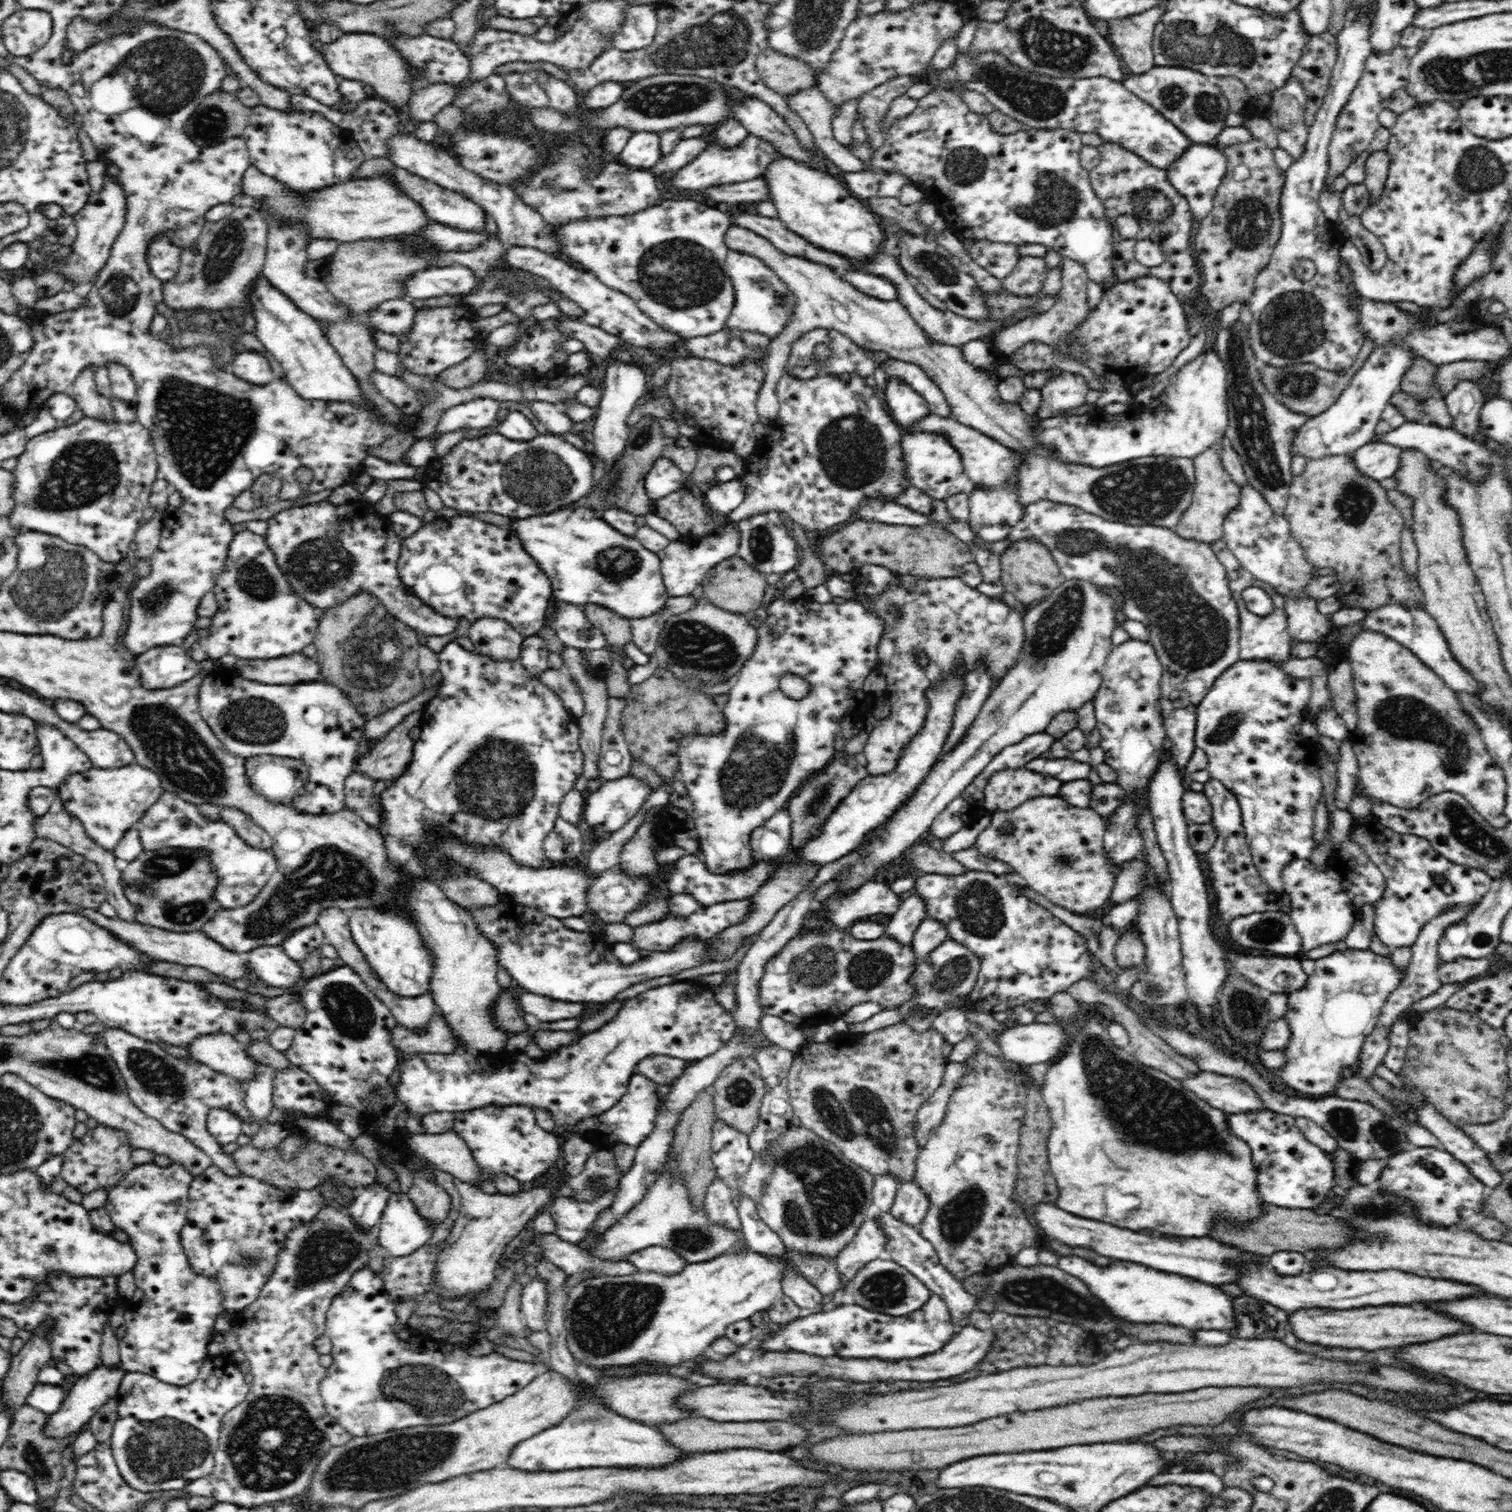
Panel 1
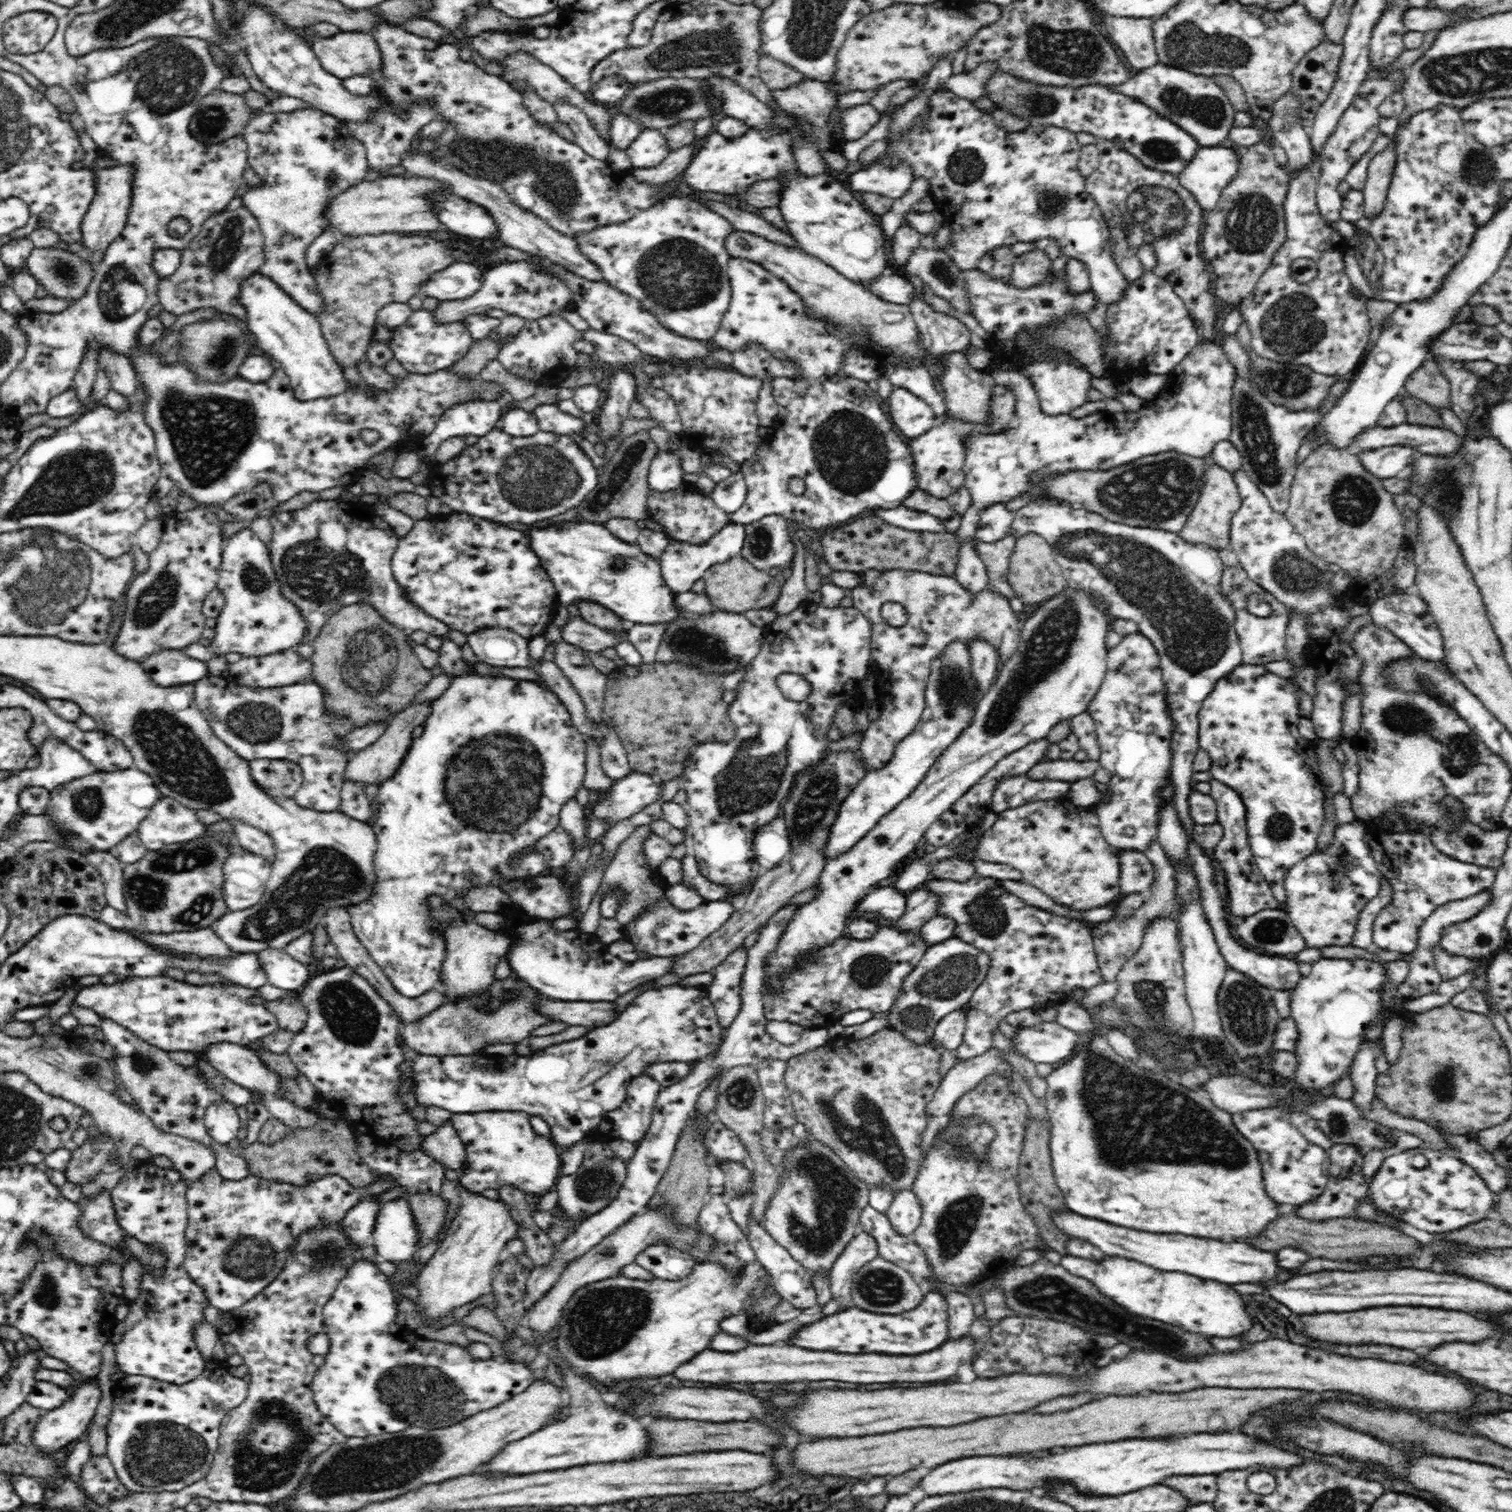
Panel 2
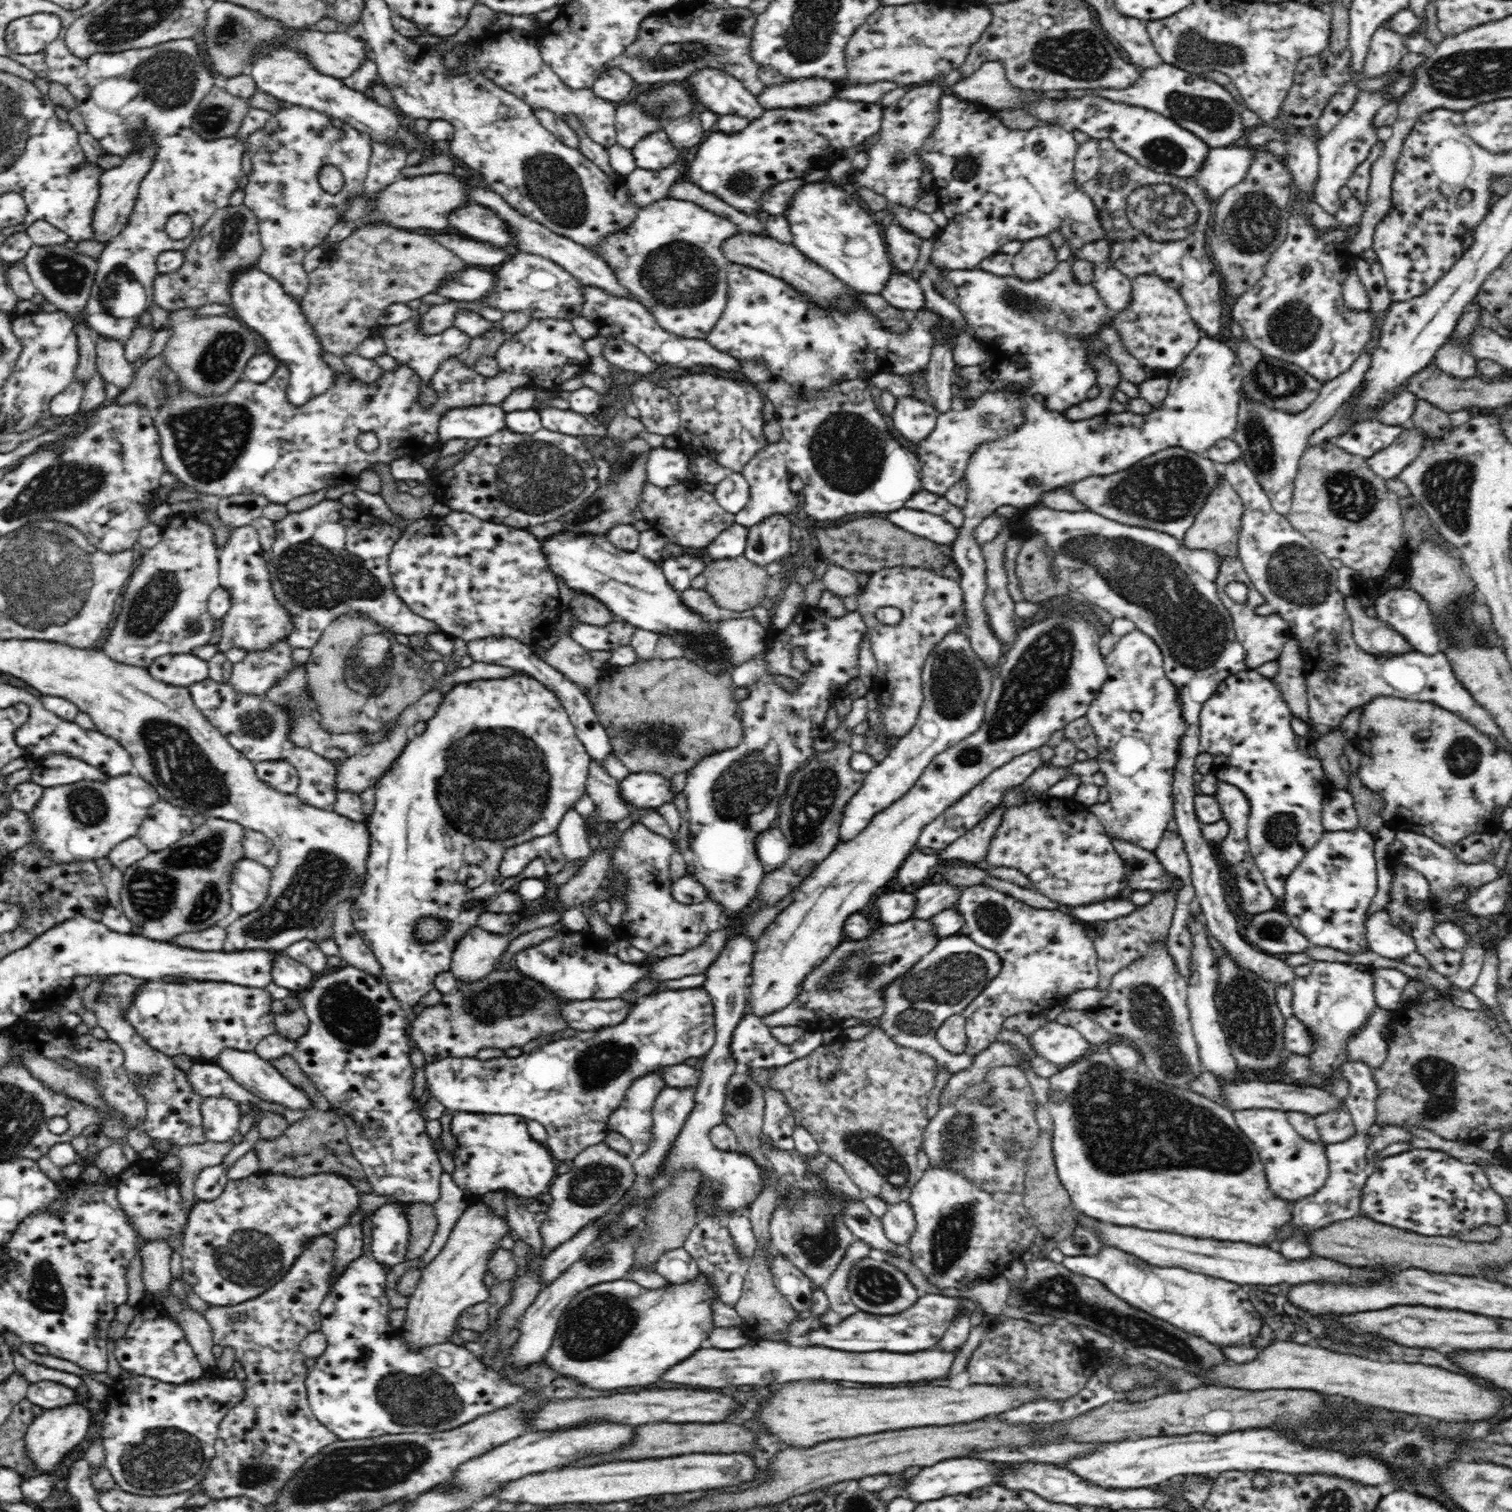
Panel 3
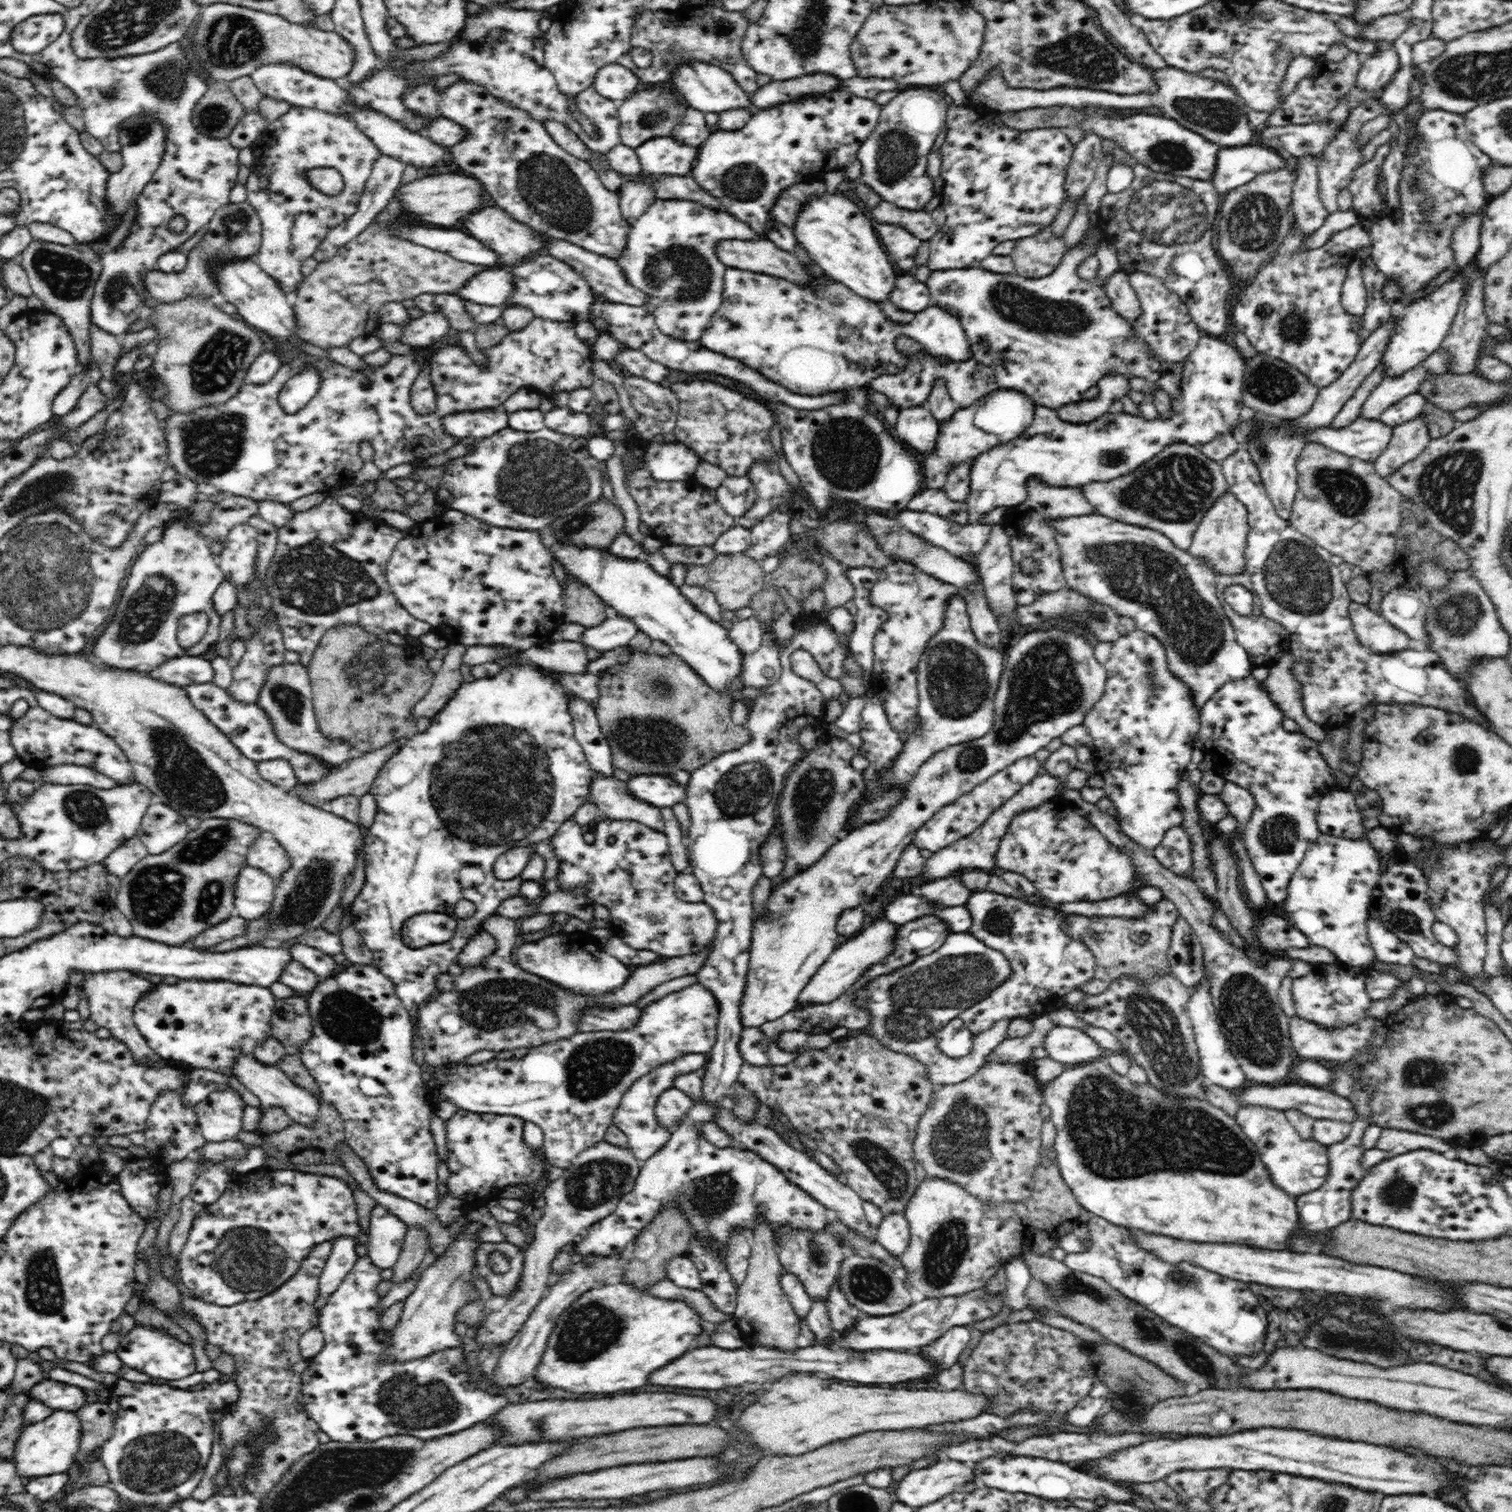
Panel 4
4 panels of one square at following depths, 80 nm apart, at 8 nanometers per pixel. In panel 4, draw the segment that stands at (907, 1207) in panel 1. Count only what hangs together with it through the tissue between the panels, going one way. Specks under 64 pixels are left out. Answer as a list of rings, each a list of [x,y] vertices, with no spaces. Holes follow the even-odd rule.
[[[892,1213],[882,1219],[874,1232],[874,1240],[887,1250],[888,1255],[900,1259],[909,1243],[909,1230],[904,1213]]]

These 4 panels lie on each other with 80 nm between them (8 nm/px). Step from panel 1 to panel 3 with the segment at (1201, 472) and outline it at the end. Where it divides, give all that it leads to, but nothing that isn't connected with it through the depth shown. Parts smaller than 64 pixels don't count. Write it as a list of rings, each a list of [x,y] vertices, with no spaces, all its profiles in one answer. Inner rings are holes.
[[[1224,479],[1220,486],[1208,495],[1206,506],[1198,512],[1194,526],[1186,531],[1183,545],[1190,550],[1208,550],[1219,557],[1218,562],[1224,559],[1239,559],[1238,539],[1242,529],[1244,504],[1233,487]]]

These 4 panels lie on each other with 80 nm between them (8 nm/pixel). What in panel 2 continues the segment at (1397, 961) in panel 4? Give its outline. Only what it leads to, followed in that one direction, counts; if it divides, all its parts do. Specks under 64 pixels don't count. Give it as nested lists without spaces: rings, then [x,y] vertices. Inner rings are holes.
[[[1375,828],[1367,829],[1367,839],[1376,859],[1380,873],[1383,874],[1393,888],[1392,902],[1384,909],[1380,910],[1373,924],[1373,946],[1372,949],[1381,949],[1382,951],[1398,952],[1402,954],[1411,954],[1418,948],[1419,928],[1438,908],[1445,905],[1446,902],[1470,898],[1478,894],[1480,890],[1486,890],[1493,886],[1496,868],[1491,866],[1480,866],[1474,863],[1460,862],[1450,855],[1442,852],[1426,833],[1401,832],[1396,831],[1386,833],[1387,829],[1379,830]]]

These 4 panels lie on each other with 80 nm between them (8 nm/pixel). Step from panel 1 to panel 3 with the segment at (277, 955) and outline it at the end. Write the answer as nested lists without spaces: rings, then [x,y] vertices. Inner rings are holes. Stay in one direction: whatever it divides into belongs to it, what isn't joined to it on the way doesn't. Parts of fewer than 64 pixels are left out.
[[[286,954],[280,956],[274,964],[273,984],[282,986],[295,994],[301,994],[309,989],[317,976],[308,967]]]

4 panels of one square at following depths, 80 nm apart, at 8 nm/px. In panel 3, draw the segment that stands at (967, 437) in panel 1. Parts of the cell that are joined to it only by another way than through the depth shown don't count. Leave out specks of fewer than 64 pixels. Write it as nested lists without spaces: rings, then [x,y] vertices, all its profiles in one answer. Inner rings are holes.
[[[1202,336],[1198,341],[1198,344],[1194,347],[1194,350],[1190,352],[1190,354],[1184,359],[1184,362],[1175,368],[1171,372],[1171,377],[1169,378],[1168,385],[1168,394],[1164,399],[1163,405],[1159,409],[1154,409],[1150,411],[1150,414],[1147,415],[1139,415],[1130,410],[1124,410],[1121,413],[1114,412],[1106,412],[1104,415],[1098,415],[1088,420],[1080,419],[1080,422],[1072,422],[1068,420],[1062,413],[1059,413],[1056,410],[1048,410],[1042,403],[1039,403],[1037,399],[1033,399],[1028,395],[1028,393],[1024,393],[1020,387],[1012,387],[1010,390],[1019,393],[1019,397],[1021,400],[1025,401],[1025,417],[1026,420],[1023,422],[1021,427],[1018,427],[1012,434],[1003,436],[996,440],[996,442],[986,442],[986,444],[982,444],[982,446],[978,447],[978,450],[972,454],[972,458],[969,460],[969,464],[967,466],[967,470],[965,471],[966,483],[968,484],[968,497],[966,501],[966,505],[964,507],[964,515],[966,518],[964,520],[963,526],[959,529],[959,535],[953,544],[953,560],[957,562],[959,566],[962,580],[959,582],[959,586],[963,591],[964,600],[962,605],[964,605],[964,617],[966,617],[966,625],[968,625],[968,630],[966,631],[968,638],[971,642],[971,647],[976,652],[977,656],[981,658],[985,664],[989,664],[989,666],[998,666],[1004,654],[1002,654],[1002,642],[1000,638],[997,637],[997,634],[994,634],[994,631],[991,629],[991,624],[989,623],[989,616],[987,616],[987,612],[984,604],[984,597],[987,592],[987,583],[986,583],[986,565],[984,565],[984,557],[982,557],[982,551],[980,551],[981,546],[976,543],[976,539],[974,539],[974,528],[979,526],[988,516],[991,516],[998,508],[1000,507],[1016,507],[1016,508],[1024,508],[1026,506],[1032,506],[1040,500],[1040,496],[1043,493],[1046,493],[1050,490],[1055,490],[1061,487],[1066,488],[1070,486],[1070,482],[1074,484],[1074,482],[1078,482],[1078,480],[1086,480],[1088,476],[1102,476],[1102,474],[1116,474],[1116,472],[1122,472],[1122,470],[1126,470],[1126,468],[1130,468],[1132,464],[1138,464],[1138,462],[1142,462],[1146,458],[1161,452],[1162,450],[1167,450],[1170,447],[1180,447],[1183,450],[1188,450],[1190,452],[1194,452],[1198,455],[1204,455],[1210,447],[1215,446],[1218,441],[1222,441],[1222,438],[1228,438],[1234,435],[1235,430],[1238,426],[1238,413],[1240,401],[1242,398],[1241,388],[1243,384],[1243,374],[1241,368],[1241,361],[1238,358],[1237,352],[1235,352],[1231,347],[1219,341],[1218,339],[1212,339],[1212,337]]]

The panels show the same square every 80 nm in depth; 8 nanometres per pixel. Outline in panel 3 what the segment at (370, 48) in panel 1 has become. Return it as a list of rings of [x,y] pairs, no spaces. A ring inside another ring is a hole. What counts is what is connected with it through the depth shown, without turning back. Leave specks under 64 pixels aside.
[[[209,2],[206,24],[201,29],[204,38],[204,50],[212,64],[212,70],[225,78],[234,78],[250,74],[253,62],[274,49],[285,48],[298,51],[308,59],[316,71],[337,79],[350,76],[366,58],[367,43],[362,38],[338,32],[332,28],[328,33],[318,30],[288,28],[275,18],[234,5],[230,2]]]

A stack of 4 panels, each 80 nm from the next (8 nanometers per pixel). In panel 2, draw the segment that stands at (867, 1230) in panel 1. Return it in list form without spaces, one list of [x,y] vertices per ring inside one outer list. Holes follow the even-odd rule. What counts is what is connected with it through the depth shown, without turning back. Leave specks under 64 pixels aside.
[[[858,1232],[834,1261],[829,1274],[828,1287],[830,1287],[832,1299],[838,1304],[839,1311],[852,1307],[851,1286],[856,1270],[874,1260],[878,1253],[874,1238],[864,1232]]]

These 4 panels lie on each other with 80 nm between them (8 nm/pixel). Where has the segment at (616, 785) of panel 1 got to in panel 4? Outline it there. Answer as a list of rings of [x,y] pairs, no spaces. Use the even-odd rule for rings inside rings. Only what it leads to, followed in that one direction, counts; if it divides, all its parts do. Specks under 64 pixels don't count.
[[[636,775],[627,782],[631,795],[640,800],[668,808],[682,803],[687,797],[687,785],[684,785],[669,775]]]

